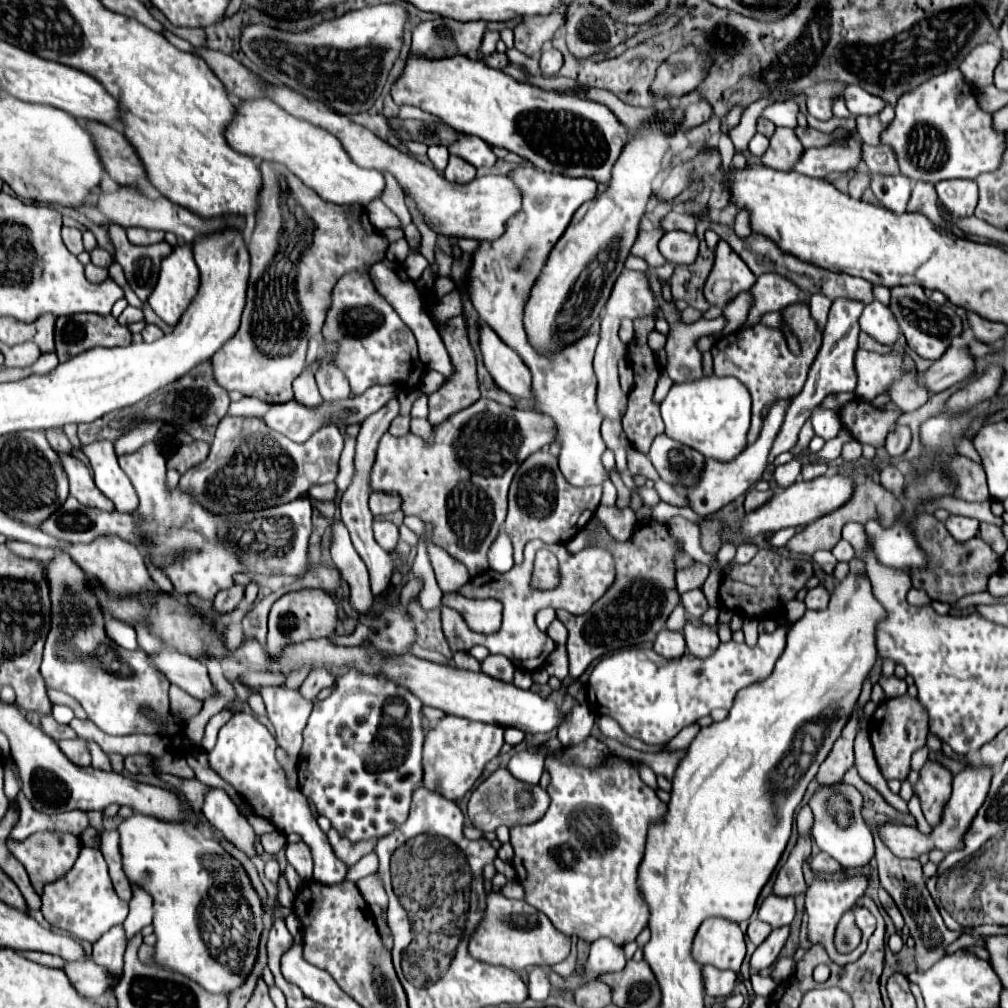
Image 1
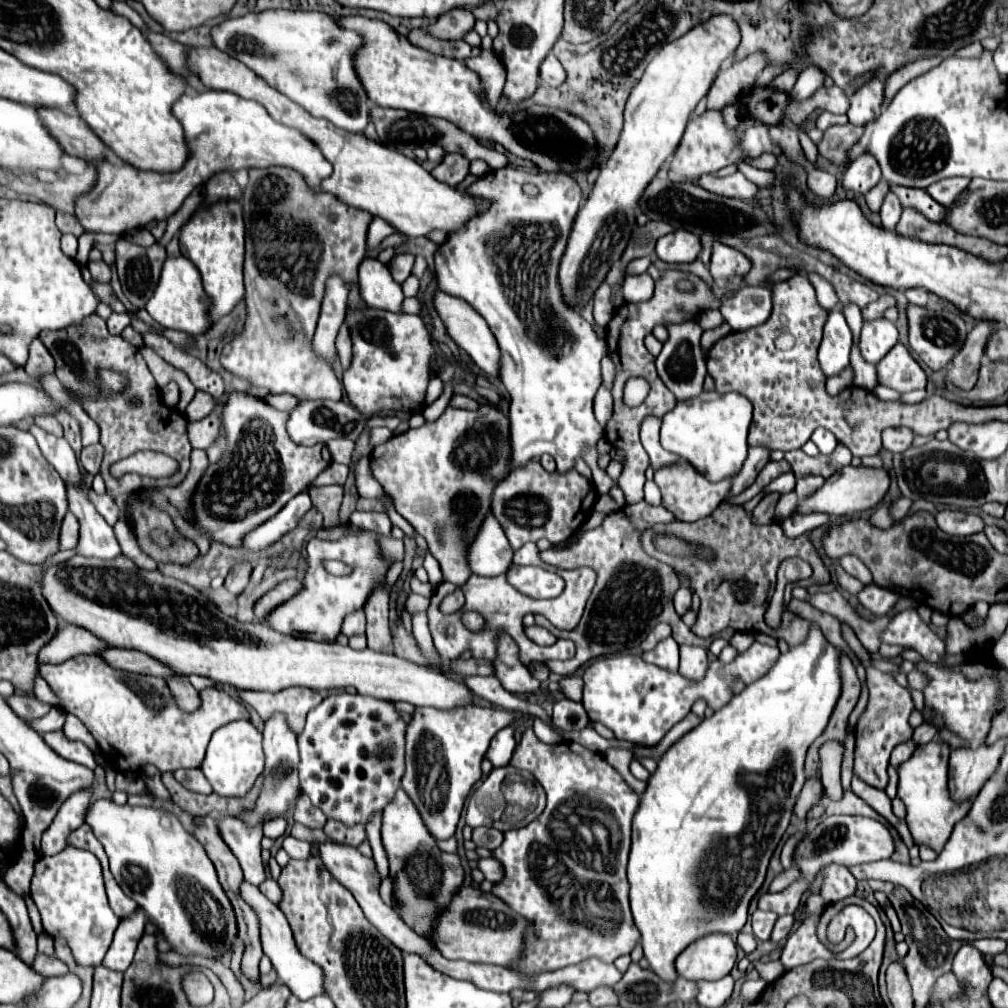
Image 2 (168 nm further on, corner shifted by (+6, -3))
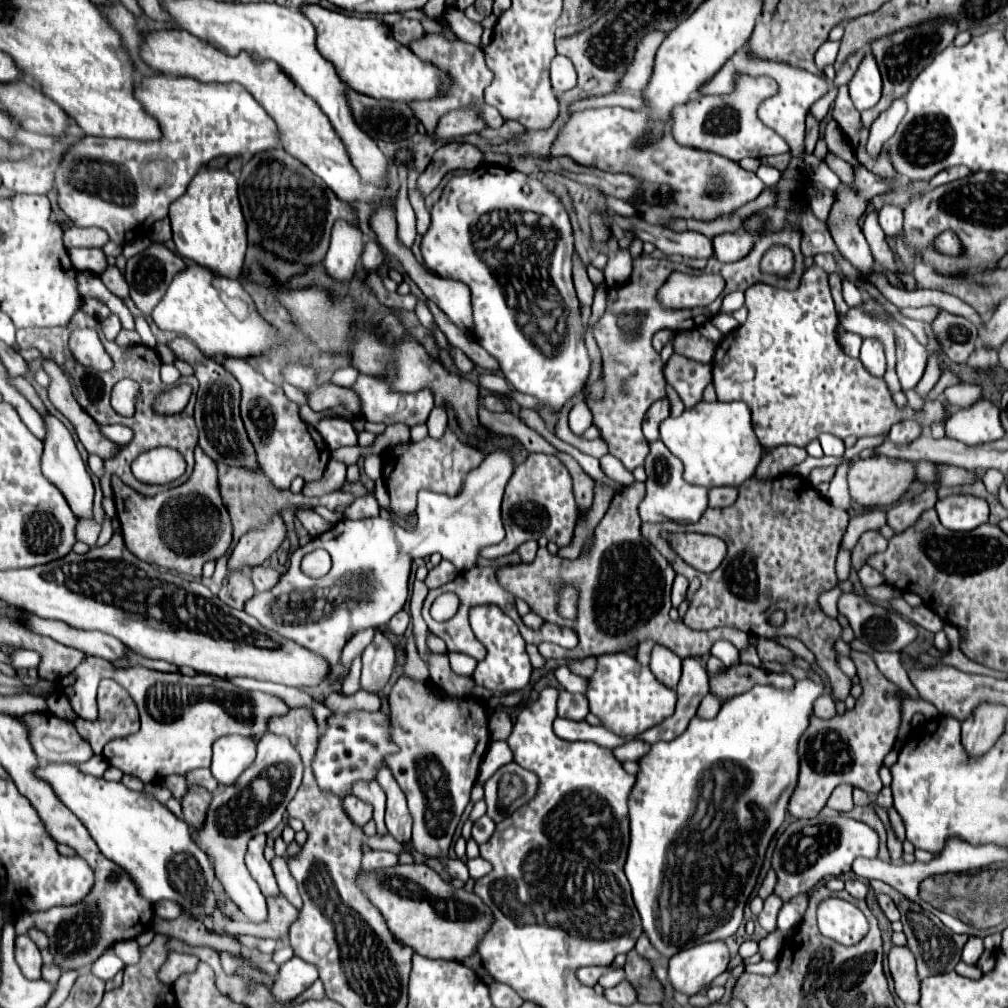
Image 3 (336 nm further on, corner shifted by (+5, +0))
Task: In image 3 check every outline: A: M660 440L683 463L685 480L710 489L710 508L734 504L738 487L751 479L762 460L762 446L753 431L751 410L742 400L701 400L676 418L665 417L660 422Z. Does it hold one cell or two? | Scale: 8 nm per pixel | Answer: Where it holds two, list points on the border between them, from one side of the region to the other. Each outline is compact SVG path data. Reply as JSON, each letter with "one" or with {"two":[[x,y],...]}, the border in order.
{"A":{"two":[[738,486],[716,485],[710,489]]}}

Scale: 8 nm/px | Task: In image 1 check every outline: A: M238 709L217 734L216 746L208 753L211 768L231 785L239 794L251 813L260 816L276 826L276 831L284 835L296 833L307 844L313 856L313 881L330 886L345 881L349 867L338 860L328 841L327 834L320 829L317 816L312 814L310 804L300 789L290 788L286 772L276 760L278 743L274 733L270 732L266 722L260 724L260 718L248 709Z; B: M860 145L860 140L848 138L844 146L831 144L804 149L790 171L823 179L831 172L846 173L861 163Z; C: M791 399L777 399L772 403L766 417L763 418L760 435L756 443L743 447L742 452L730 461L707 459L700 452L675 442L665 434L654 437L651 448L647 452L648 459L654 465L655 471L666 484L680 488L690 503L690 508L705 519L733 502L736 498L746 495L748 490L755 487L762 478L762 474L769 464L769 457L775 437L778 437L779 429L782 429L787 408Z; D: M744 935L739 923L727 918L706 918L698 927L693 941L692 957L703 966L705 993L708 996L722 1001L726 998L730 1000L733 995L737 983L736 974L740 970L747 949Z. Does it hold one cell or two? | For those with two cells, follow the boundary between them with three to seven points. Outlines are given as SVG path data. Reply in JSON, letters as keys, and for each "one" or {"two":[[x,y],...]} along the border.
{"A":"one","B":"one","C":{"two":[[706,458],[697,483],[682,490]]},"D":{"two":[[703,966],[710,964],[722,969],[732,969],[736,973]]}}

